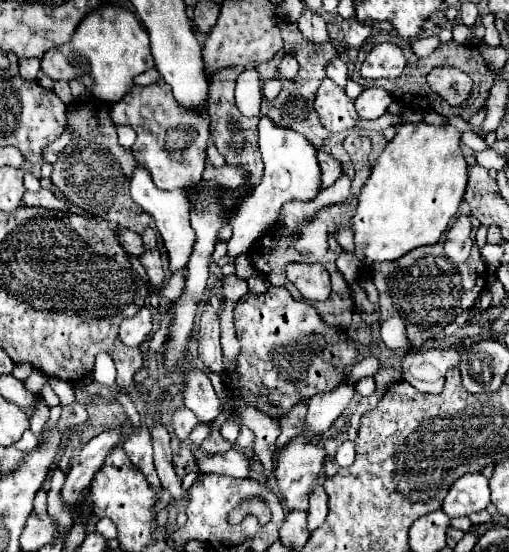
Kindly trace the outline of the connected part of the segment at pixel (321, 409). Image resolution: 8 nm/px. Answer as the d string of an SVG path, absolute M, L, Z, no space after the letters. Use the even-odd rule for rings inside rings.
M349 374L345 376L345 380L341 382L341 386L337 390L313 396L311 400L307 400L307 420L305 420L305 430L309 432L325 432L331 428L331 424L343 414L343 410L349 406L351 396L355 394L353 386L349 384Z

